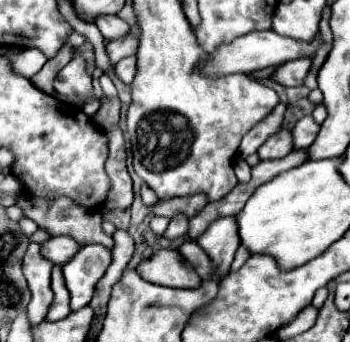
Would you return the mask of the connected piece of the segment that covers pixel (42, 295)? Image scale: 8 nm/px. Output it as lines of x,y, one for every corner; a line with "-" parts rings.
31,243
23,257
23,275
33,293
33,299
27,307
29,319
33,325
39,325
47,319
49,307
53,303
51,269
53,269
53,263
49,263
45,257
41,257
37,243

